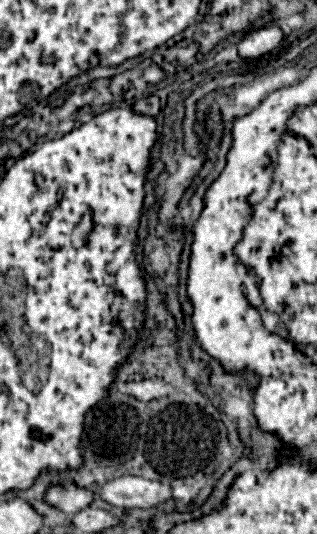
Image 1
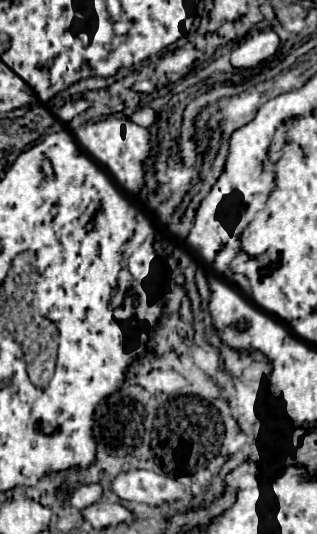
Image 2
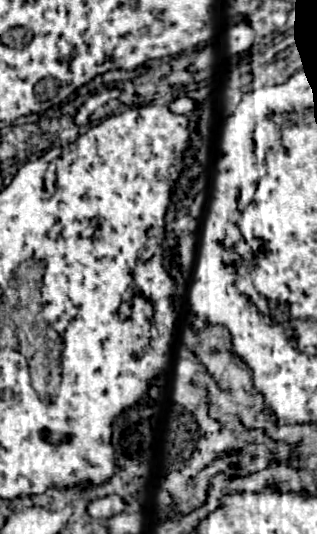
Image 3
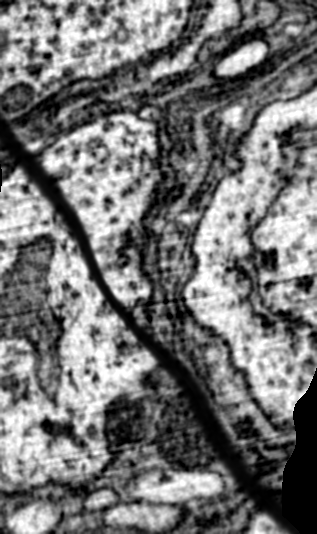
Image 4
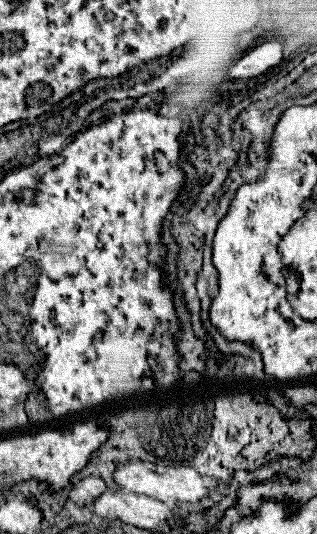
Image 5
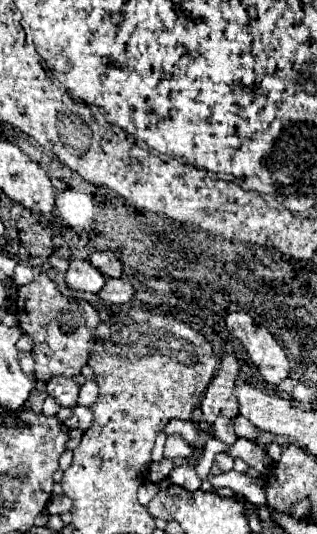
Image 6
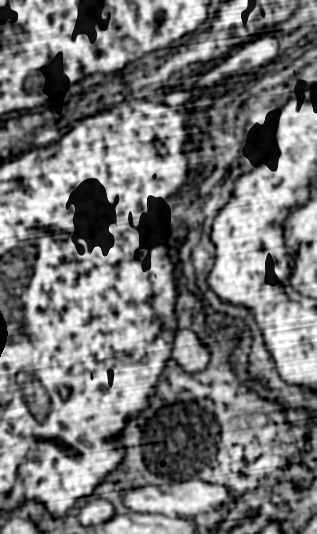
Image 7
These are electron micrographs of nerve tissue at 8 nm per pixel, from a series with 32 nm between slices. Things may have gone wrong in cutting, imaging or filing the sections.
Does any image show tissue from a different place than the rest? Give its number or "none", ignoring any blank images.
6

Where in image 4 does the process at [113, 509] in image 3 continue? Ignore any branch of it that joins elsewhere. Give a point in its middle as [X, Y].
[101, 500]

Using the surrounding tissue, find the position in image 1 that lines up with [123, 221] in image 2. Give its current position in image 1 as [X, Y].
[110, 236]

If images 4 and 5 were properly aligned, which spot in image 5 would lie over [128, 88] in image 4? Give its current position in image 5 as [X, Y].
[144, 85]

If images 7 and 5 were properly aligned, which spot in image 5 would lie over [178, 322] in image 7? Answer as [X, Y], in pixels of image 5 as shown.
[187, 360]

